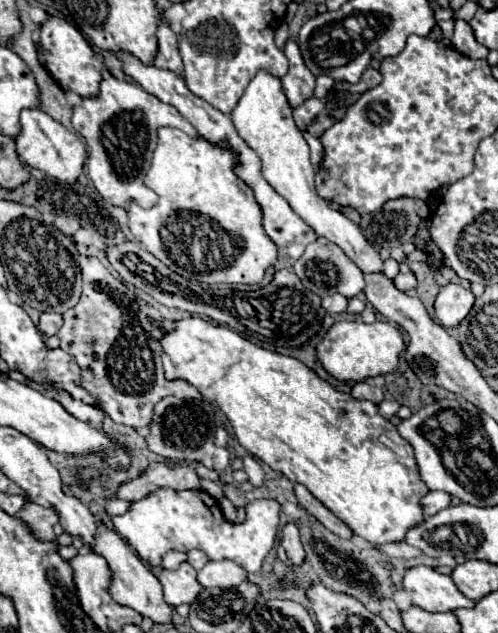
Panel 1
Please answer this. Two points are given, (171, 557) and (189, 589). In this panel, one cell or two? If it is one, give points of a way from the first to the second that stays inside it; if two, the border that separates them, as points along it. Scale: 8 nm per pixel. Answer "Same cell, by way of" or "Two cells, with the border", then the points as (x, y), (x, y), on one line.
Two cells, with the border (163, 569), (171, 571), (177, 570), (180, 567), (180, 564), (186, 561)

